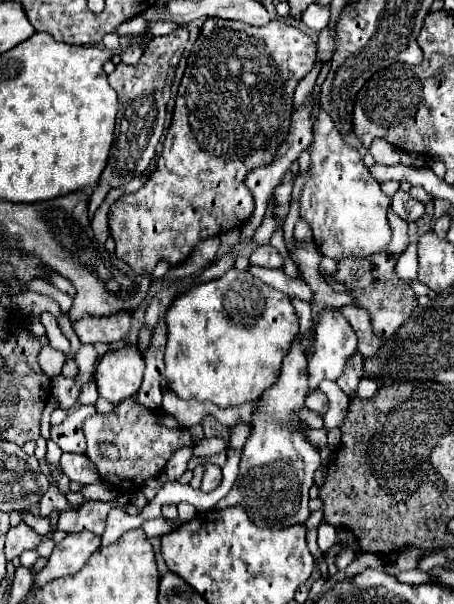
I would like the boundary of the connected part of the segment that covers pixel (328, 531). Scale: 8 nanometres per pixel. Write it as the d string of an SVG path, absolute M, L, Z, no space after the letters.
M322 521L317 528L317 544L322 553L330 551L332 545L338 541L336 537L336 527L334 525L328 525L328 523Z

